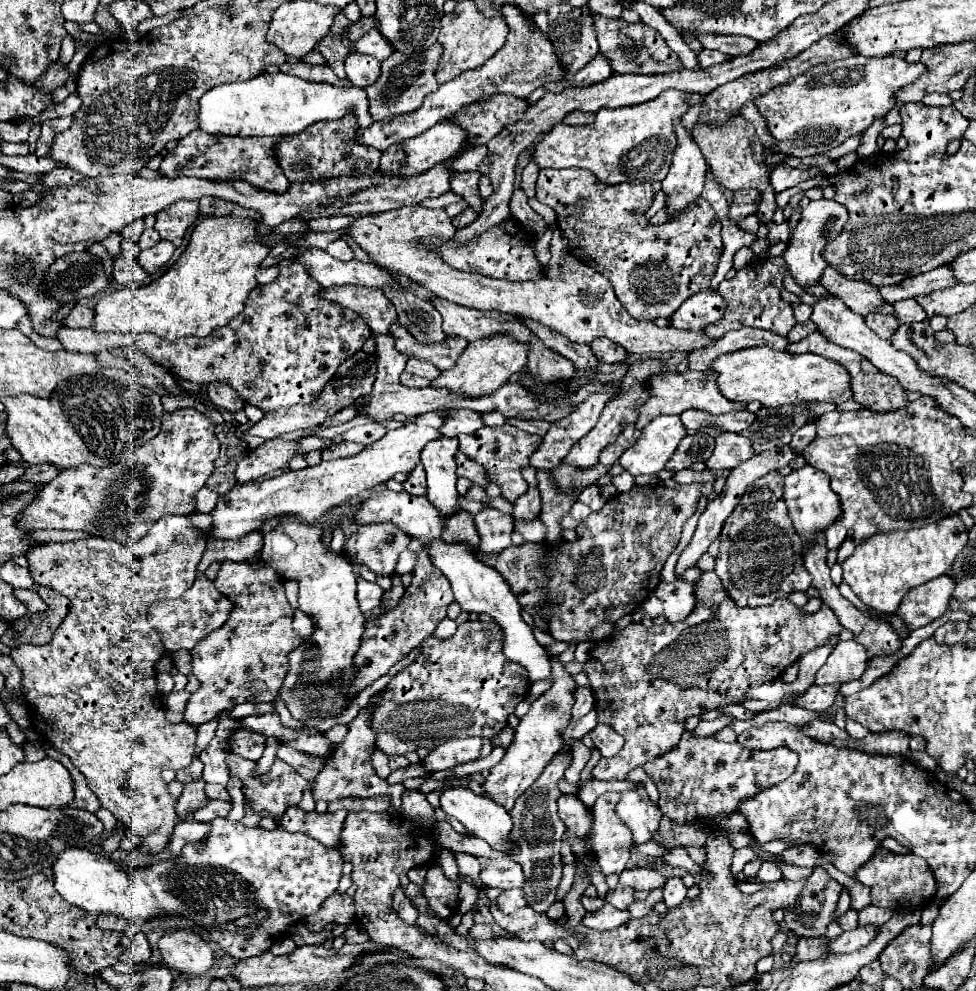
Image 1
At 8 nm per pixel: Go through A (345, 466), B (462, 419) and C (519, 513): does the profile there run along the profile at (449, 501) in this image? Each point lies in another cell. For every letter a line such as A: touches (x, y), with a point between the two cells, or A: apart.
A: touches (425, 445)
B: touches (448, 436)
C: apart

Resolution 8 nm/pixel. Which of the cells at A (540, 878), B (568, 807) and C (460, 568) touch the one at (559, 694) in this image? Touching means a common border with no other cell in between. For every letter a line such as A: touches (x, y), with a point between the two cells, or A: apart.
A: touches (534, 781)
B: apart
C: touches (550, 665)

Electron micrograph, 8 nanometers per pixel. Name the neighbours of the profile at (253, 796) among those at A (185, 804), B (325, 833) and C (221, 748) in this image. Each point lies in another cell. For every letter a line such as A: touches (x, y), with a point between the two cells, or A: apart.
A: apart
B: touches (285, 811)
C: touches (226, 763)

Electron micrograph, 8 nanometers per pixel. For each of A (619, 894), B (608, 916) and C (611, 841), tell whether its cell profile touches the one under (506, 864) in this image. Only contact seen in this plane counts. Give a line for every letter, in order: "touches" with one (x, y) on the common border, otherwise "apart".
A: apart
B: apart
C: apart

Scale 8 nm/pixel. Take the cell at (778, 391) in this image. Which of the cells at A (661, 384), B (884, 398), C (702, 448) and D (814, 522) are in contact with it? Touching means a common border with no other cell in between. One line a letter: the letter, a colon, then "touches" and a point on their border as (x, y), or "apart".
A: touches (720, 391)
B: touches (828, 359)
C: apart
D: apart

